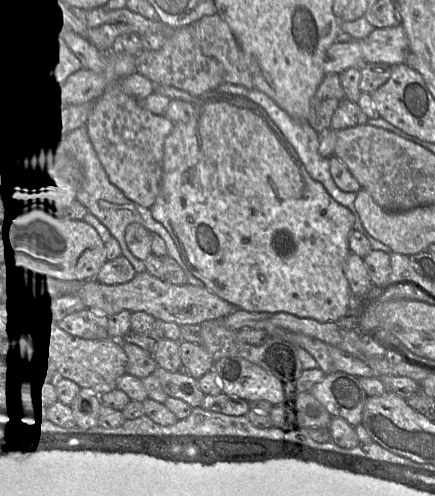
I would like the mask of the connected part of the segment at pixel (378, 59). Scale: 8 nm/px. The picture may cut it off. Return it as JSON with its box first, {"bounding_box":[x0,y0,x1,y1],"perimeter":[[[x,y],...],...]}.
{"bounding_box":[360,23,410,64],"perimeter":[[[400,23],[392,27],[374,28],[360,42],[365,64],[405,64],[406,55],[410,51],[405,30]]]}

